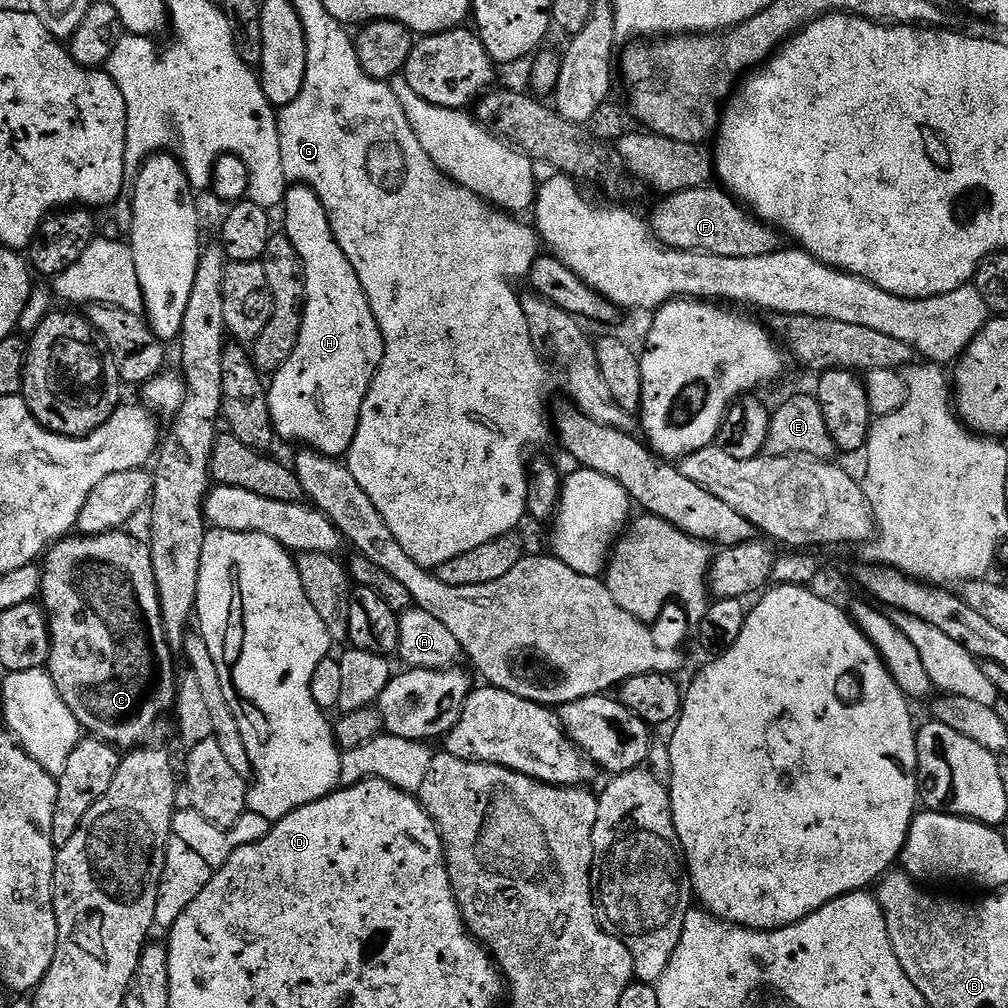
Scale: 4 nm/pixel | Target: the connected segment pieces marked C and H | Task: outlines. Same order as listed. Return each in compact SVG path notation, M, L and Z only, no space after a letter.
M128 530L115 532L103 532L97 536L82 536L69 534L62 540L56 541L46 553L48 565L43 566L40 573L39 603L42 605L44 615L48 620L49 630L49 656L46 670L58 686L58 694L62 696L62 702L70 706L70 714L80 723L85 733L91 734L97 740L107 740L115 744L117 749L132 750L137 747L156 728L156 723L163 718L164 712L171 713L176 703L176 686L178 683L178 671L172 647L166 642L166 630L162 626L162 612L158 602L158 586L154 582L154 562L152 550L147 543L144 544L136 536L131 536Z
M305 184L289 187L282 205L283 212L283 235L288 236L294 246L294 250L298 250L298 258L304 267L304 321L300 327L298 346L294 346L294 354L290 354L290 358L274 373L270 383L267 385L268 405L270 406L270 414L272 415L272 424L276 427L276 435L281 441L297 440L300 446L307 446L311 451L320 453L321 456L344 458L347 457L350 446L354 442L354 434L358 434L358 418L362 414L362 402L370 390L372 379L376 377L376 372L380 369L380 363L384 357L382 330L374 318L374 310L370 310L370 302L362 290L362 282L358 282L358 274L354 274L354 266L350 266L350 258L346 258L346 254L342 254L342 246L338 246L338 242L334 238L334 230L330 230L330 218L326 214L326 206L322 206L322 202L318 198L316 191L312 188L307 188Z

